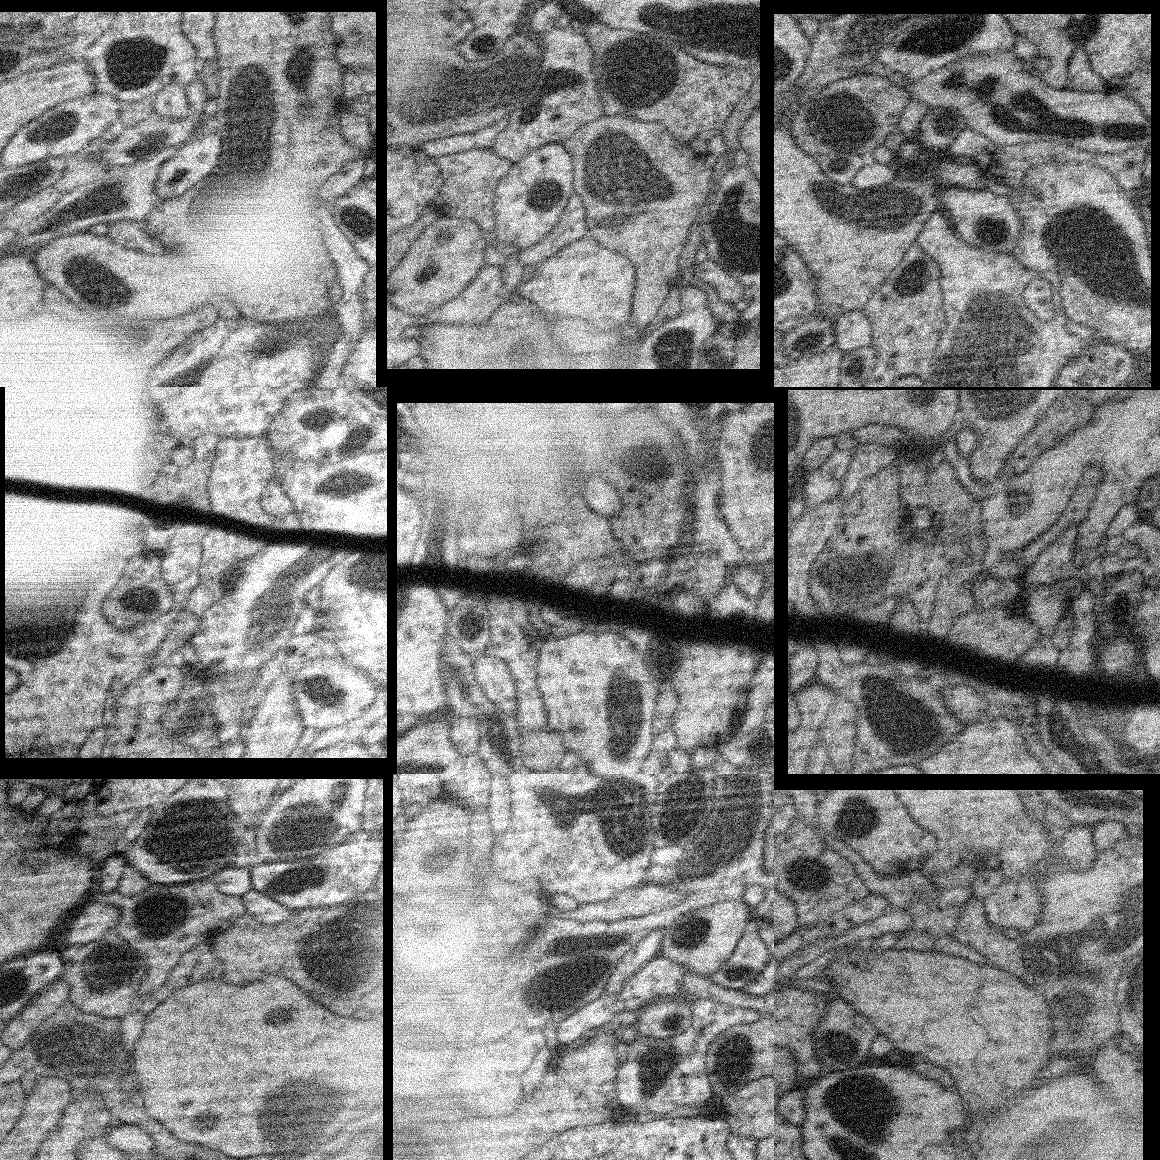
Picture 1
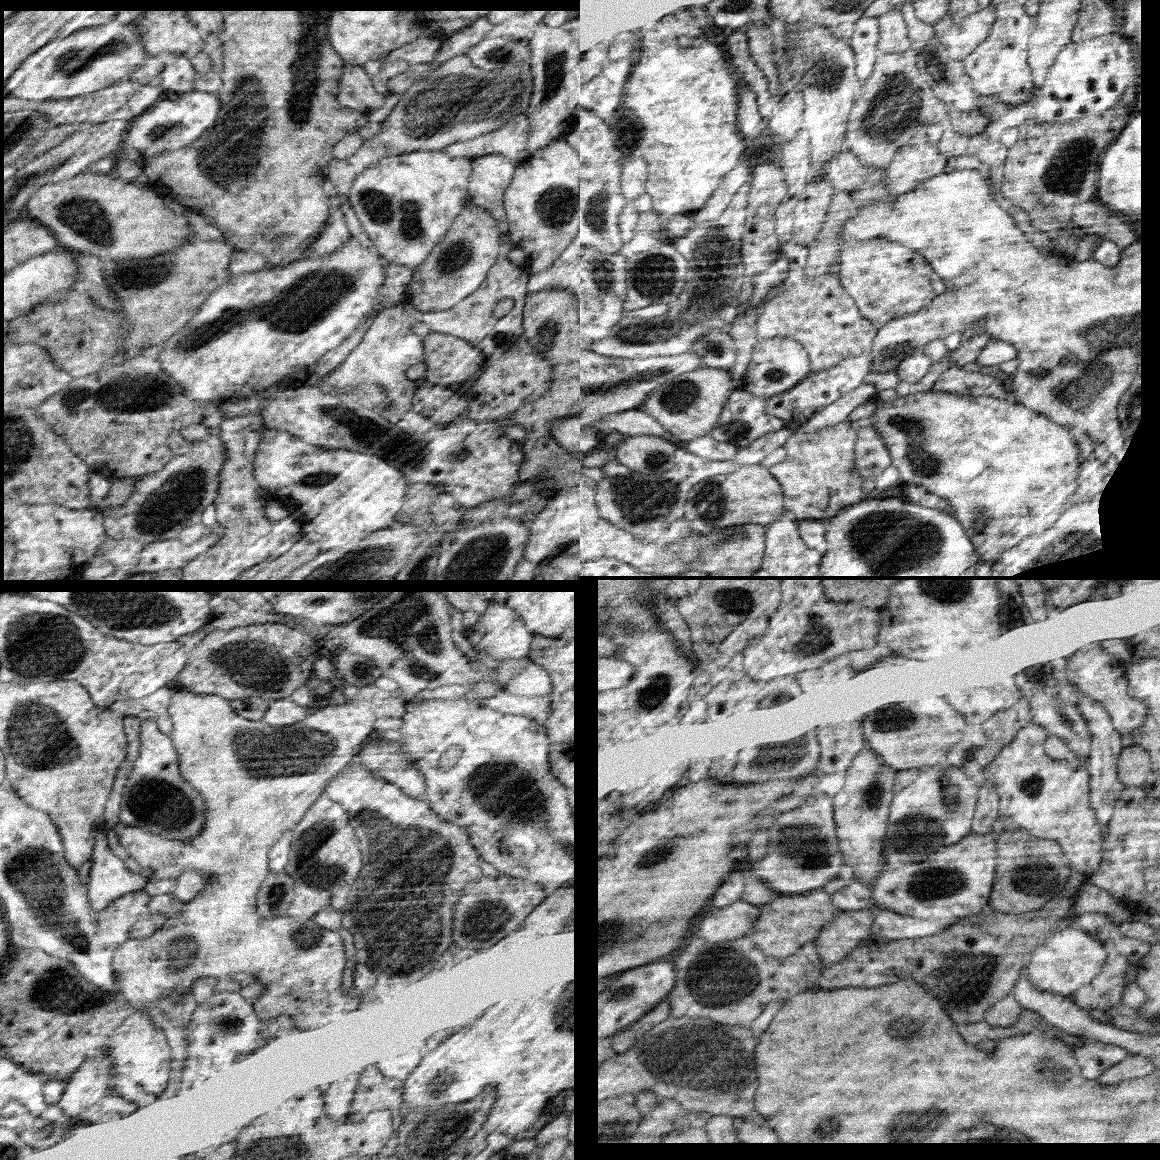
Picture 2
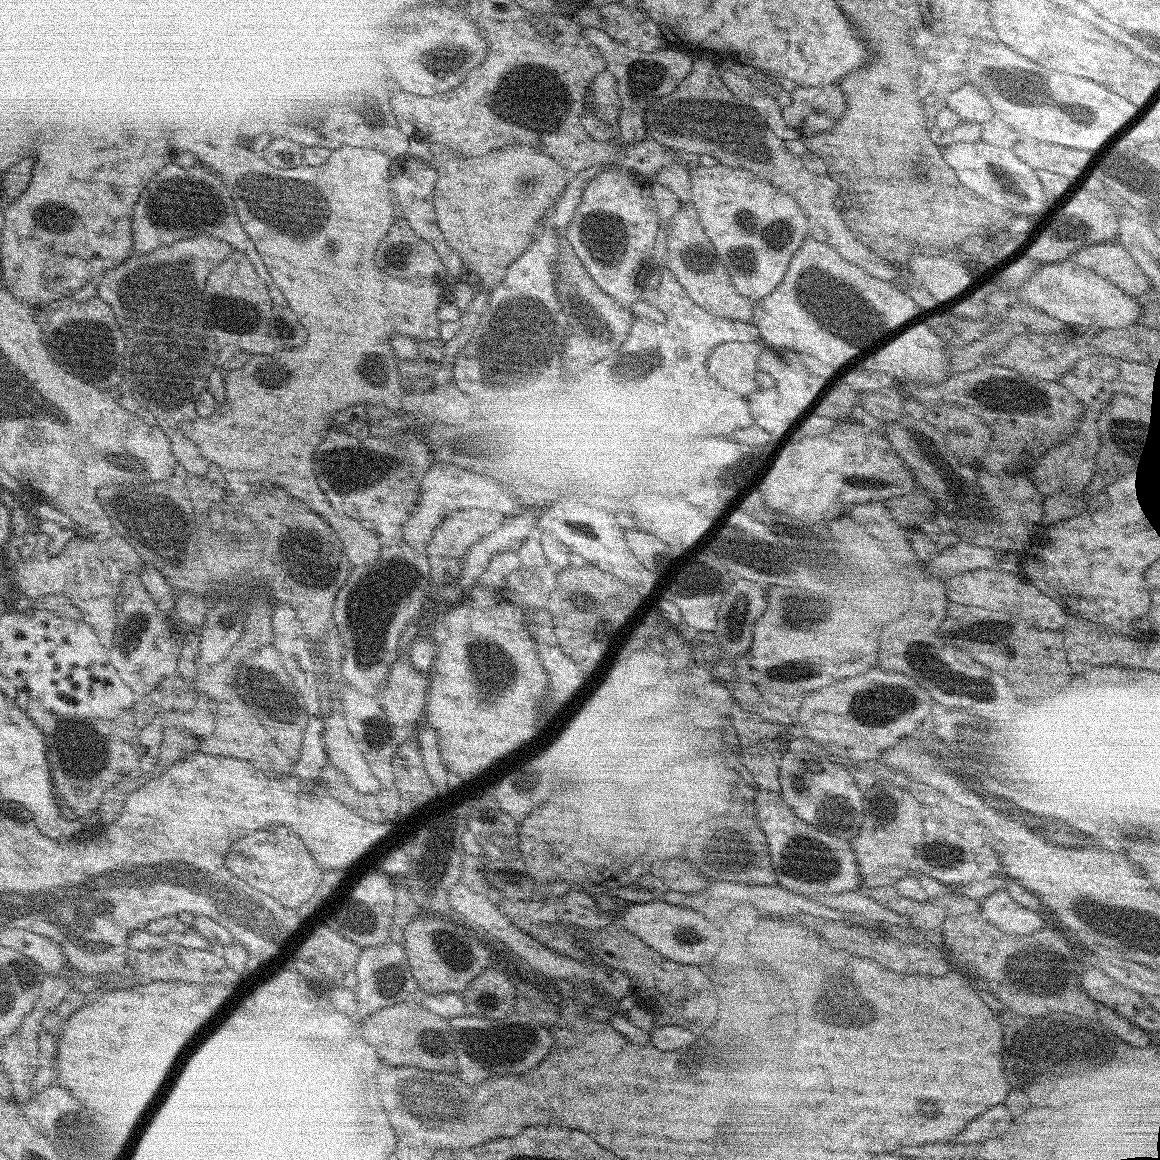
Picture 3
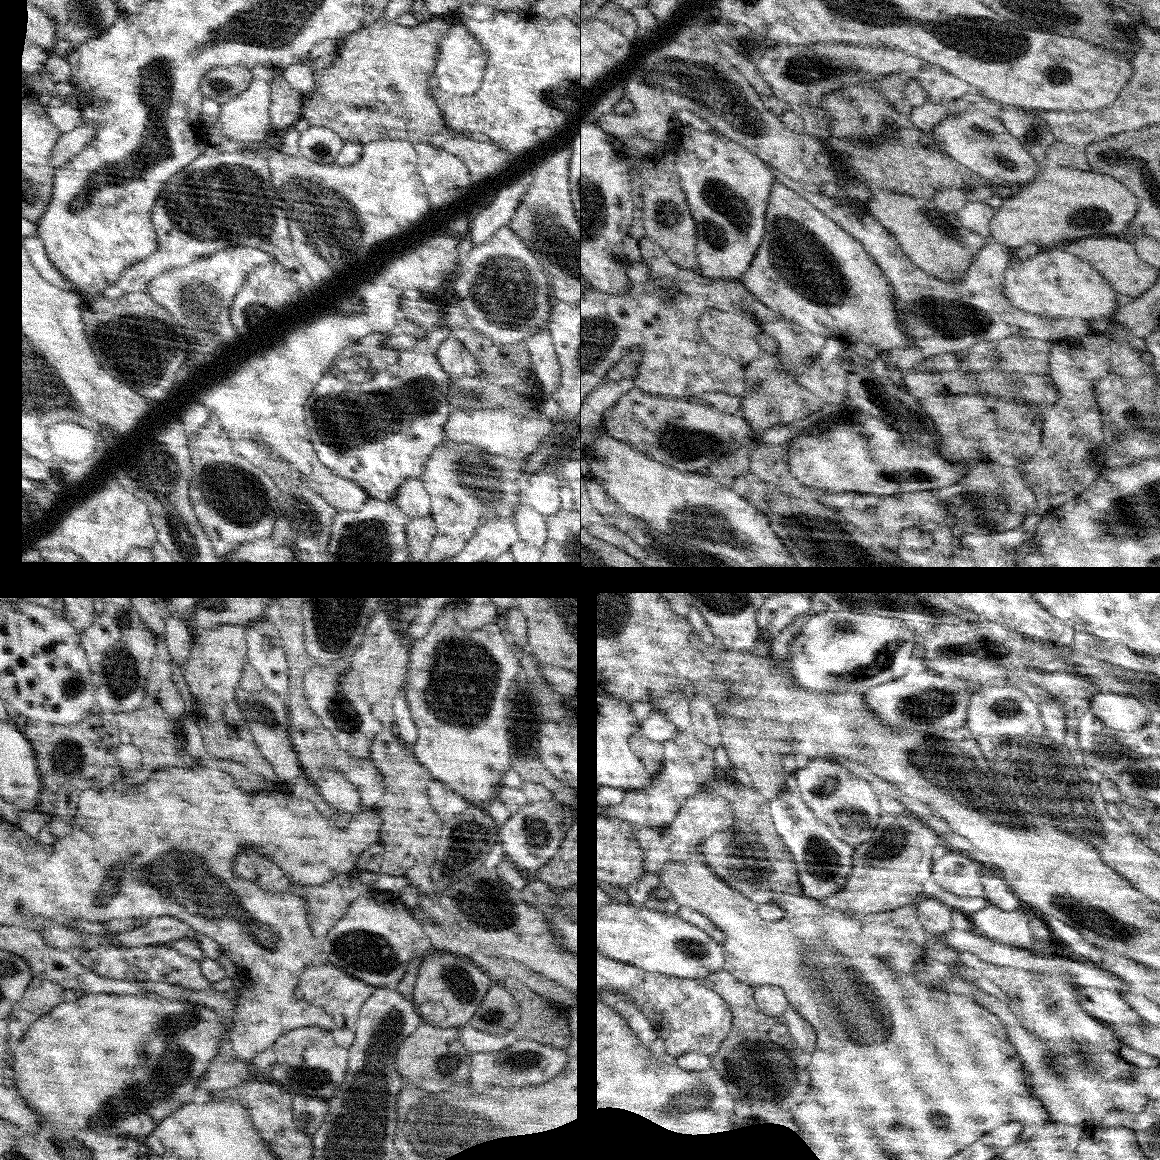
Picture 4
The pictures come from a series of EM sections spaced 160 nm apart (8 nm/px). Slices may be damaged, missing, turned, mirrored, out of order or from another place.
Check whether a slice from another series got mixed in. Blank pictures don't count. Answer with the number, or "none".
none

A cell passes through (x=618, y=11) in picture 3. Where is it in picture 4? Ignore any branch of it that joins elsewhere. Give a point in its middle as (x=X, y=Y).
(x=562, y=74)

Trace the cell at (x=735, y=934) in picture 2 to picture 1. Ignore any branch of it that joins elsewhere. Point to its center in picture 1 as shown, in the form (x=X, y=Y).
(x=95, y=920)

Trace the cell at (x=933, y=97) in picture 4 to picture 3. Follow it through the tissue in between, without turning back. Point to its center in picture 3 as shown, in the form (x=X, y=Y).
(x=972, y=105)

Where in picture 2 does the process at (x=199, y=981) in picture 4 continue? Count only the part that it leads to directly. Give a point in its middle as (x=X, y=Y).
(x=954, y=380)

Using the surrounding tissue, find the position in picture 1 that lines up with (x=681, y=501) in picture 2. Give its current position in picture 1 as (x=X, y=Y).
(x=699, y=1056)

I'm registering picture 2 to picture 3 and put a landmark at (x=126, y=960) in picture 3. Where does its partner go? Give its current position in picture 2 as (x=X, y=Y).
(x=1032, y=383)

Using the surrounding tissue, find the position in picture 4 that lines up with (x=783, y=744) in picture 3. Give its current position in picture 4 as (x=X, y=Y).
(x=804, y=760)

